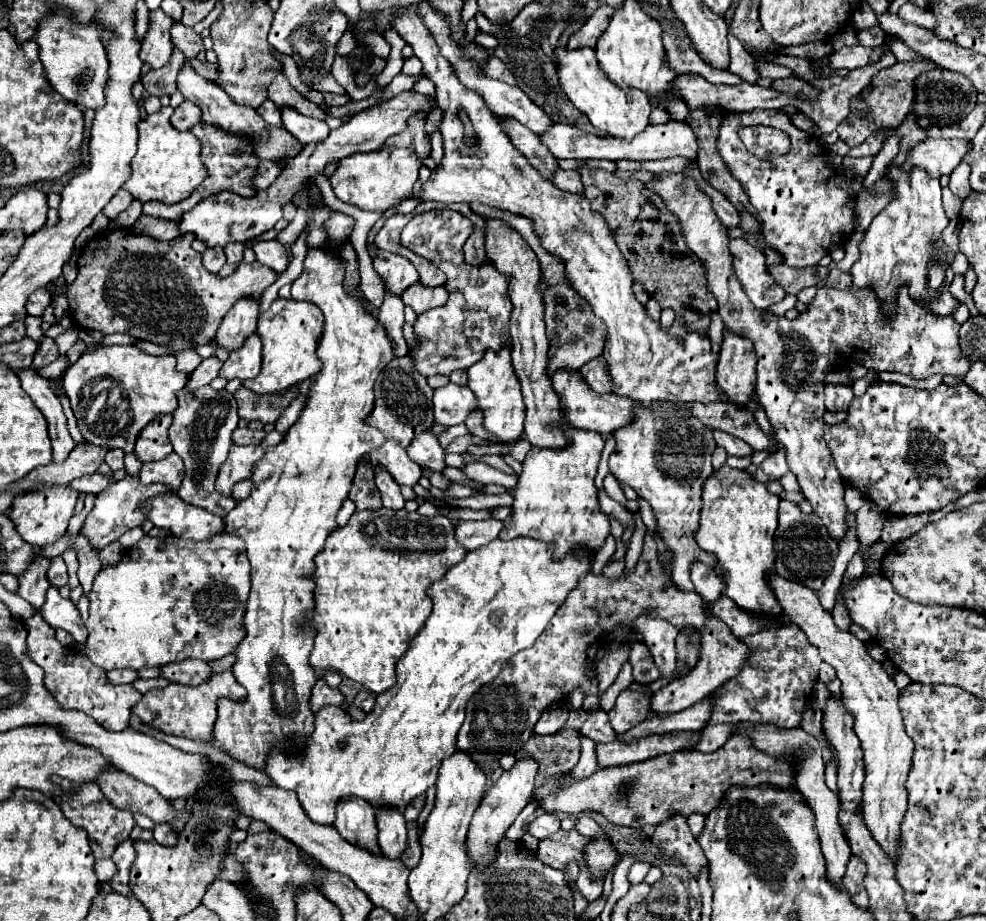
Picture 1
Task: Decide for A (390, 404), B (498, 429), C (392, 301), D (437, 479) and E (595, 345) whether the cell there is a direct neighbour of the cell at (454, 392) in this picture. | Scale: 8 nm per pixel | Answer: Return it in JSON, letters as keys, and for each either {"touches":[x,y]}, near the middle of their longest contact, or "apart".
{"A":{"touches":[432,407]},"B":{"touches":[474,396]},"C":"apart","D":"apart","E":"apart"}

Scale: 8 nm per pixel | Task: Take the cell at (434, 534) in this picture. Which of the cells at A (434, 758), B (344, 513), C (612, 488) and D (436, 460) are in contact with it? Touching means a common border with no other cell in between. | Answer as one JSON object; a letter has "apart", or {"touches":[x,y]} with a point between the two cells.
{"A":{"touches":[423,624]},"B":{"touches":[346,521]},"C":"apart","D":"apart"}

